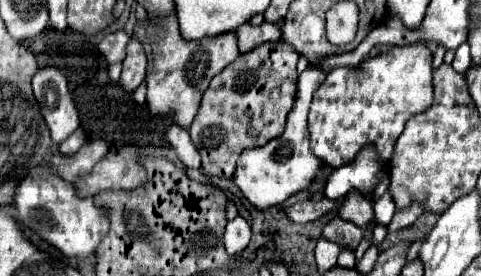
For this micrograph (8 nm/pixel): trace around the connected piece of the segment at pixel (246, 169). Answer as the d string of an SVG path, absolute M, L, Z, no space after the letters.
M318 68L304 70L298 78L298 94L296 94L294 108L288 114L284 134L280 138L270 140L266 146L258 148L258 150L246 148L240 154L240 160L238 160L238 166L236 166L236 172L234 172L232 180L240 188L240 192L248 198L248 202L254 204L260 210L282 204L292 194L296 194L300 190L306 190L310 186L310 182L316 178L316 174L320 172L320 168L324 166L310 152L310 132L308 132L308 126L306 126L312 96L318 90L318 86L322 84L322 80L324 80L322 70L318 70Z

